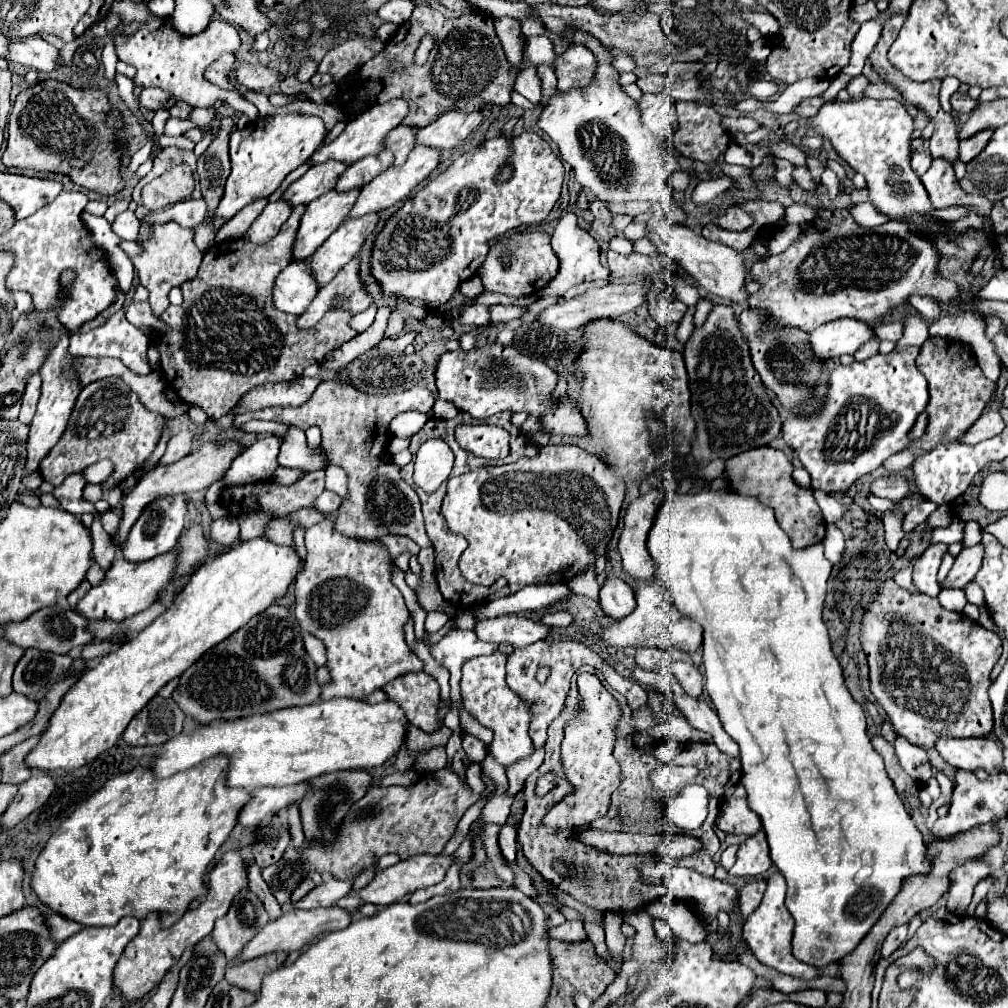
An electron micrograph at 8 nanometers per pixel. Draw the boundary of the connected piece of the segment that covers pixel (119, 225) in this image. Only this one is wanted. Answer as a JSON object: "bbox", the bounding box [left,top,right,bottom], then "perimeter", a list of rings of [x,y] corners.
{"bbox":[111,211,139,241],"perimeter":[[[123,211],[117,215],[117,219],[111,223],[113,231],[117,237],[121,239],[127,239],[127,241],[135,241],[137,239],[137,231],[139,231],[139,219],[135,217],[133,211]]]}

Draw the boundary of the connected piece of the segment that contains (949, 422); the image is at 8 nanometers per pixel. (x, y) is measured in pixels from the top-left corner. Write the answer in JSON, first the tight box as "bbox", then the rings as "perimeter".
{"bbox":[883,337,997,473],"perimeter":[[[929,337],[921,345],[921,351],[917,357],[917,369],[929,381],[931,401],[927,405],[927,415],[929,415],[927,433],[921,439],[917,439],[911,449],[895,453],[883,463],[883,467],[889,473],[899,473],[899,471],[911,467],[913,459],[931,451],[939,443],[959,441],[959,437],[981,417],[983,409],[993,401],[993,393],[997,387],[993,381],[989,381],[983,375],[983,371],[979,371],[979,365],[975,363],[975,355],[963,343],[951,341],[951,339]]]}

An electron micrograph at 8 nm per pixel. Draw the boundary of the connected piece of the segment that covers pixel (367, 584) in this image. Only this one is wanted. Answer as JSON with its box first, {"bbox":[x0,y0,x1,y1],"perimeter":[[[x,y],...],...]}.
{"bbox":[295,511,423,699],"perimeter":[[[333,511],[315,527],[309,527],[305,533],[307,545],[307,561],[303,571],[297,575],[295,583],[295,617],[299,625],[307,629],[311,635],[321,639],[327,647],[327,667],[331,671],[331,685],[323,687],[321,699],[333,697],[351,697],[361,699],[399,675],[409,671],[423,671],[423,661],[411,653],[405,643],[403,625],[409,619],[409,611],[405,607],[401,591],[391,583],[391,565],[389,553],[379,543],[357,543],[351,537],[345,537],[335,531],[337,513]]]}

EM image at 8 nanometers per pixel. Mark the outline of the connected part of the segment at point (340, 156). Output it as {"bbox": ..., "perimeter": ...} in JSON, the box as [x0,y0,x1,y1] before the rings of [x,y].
{"bbox":[309,99,407,167],"perimeter":[[[391,99],[387,103],[375,103],[365,113],[361,113],[355,119],[347,121],[345,129],[341,131],[341,135],[335,141],[319,147],[319,151],[315,151],[315,155],[311,155],[311,159],[309,159],[311,167],[313,165],[319,165],[319,163],[325,163],[327,159],[333,159],[333,161],[341,161],[341,163],[351,165],[351,163],[363,159],[367,155],[381,153],[383,151],[383,139],[385,139],[387,131],[391,131],[397,125],[401,125],[403,115],[407,115],[407,103],[403,99]]]}

